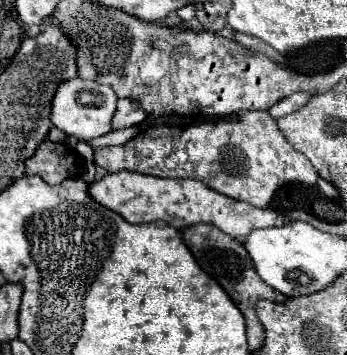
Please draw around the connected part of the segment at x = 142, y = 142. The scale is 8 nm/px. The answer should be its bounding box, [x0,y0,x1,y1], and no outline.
[94,111,318,207]

